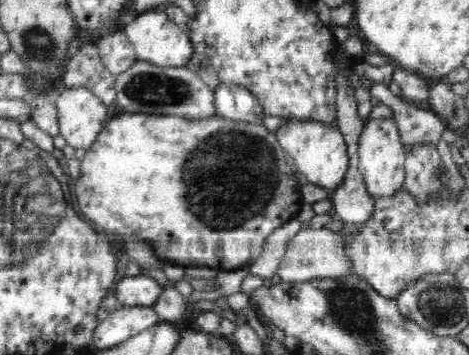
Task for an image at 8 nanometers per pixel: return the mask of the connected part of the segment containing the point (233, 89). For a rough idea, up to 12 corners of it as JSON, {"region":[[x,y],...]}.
{"region":[[236,84],[213,89],[218,116],[263,123],[258,98]]}

